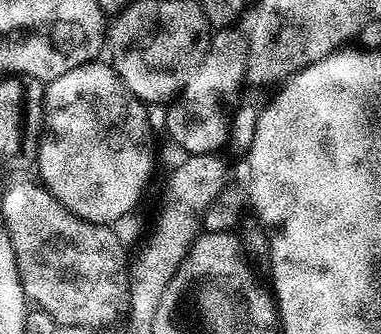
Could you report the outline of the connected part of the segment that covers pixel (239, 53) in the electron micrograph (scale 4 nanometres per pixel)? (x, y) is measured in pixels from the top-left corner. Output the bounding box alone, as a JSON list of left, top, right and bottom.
[165,29,248,155]

